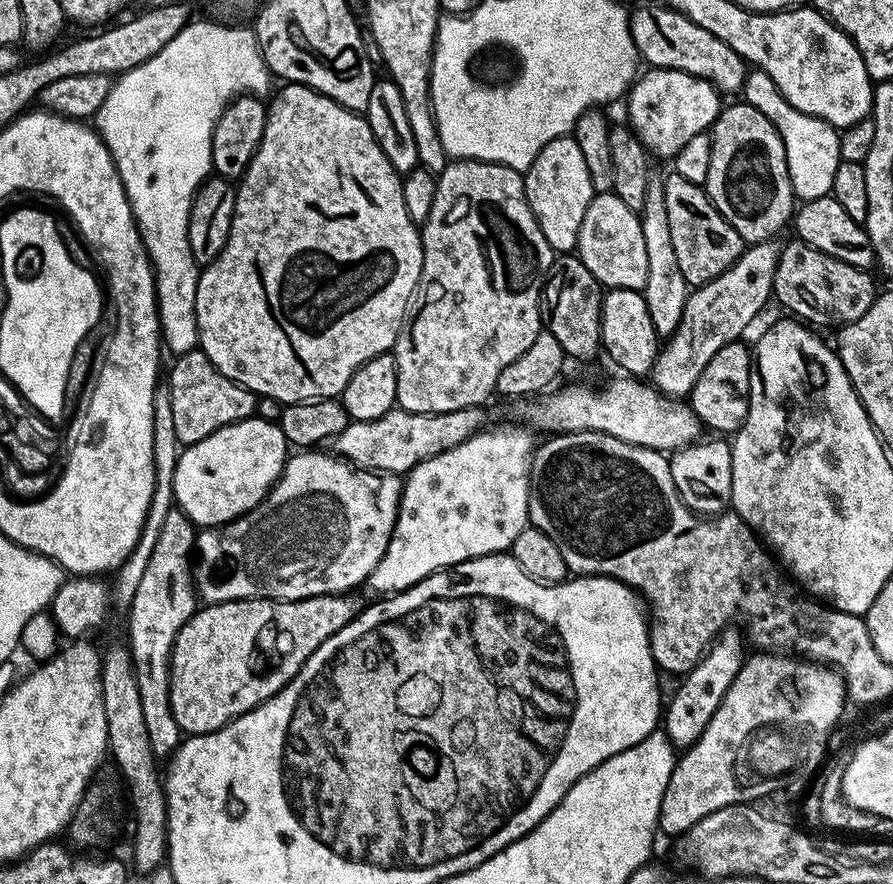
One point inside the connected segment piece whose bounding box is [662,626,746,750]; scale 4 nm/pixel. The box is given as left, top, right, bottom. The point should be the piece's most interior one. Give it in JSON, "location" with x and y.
{"location":[701,689]}

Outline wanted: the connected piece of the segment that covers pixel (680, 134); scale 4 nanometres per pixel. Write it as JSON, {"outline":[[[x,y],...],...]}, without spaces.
{"outline":[[[652,68],[643,76],[644,73],[627,93],[627,123],[653,157],[675,158],[694,134],[708,132],[715,124],[722,107],[721,93],[710,81],[673,68]]]}

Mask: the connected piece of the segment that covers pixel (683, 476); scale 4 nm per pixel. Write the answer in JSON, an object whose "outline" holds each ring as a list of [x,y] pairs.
{"outline":[[[700,438],[671,453],[668,465],[682,502],[701,517],[718,516],[732,502],[732,446],[727,439]]]}

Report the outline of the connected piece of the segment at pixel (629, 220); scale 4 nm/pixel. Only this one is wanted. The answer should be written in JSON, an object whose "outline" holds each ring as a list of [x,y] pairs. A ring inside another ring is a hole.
{"outline":[[[613,191],[596,194],[589,203],[578,230],[575,251],[586,270],[605,289],[629,288],[638,292],[646,286],[647,256],[641,217]]]}

